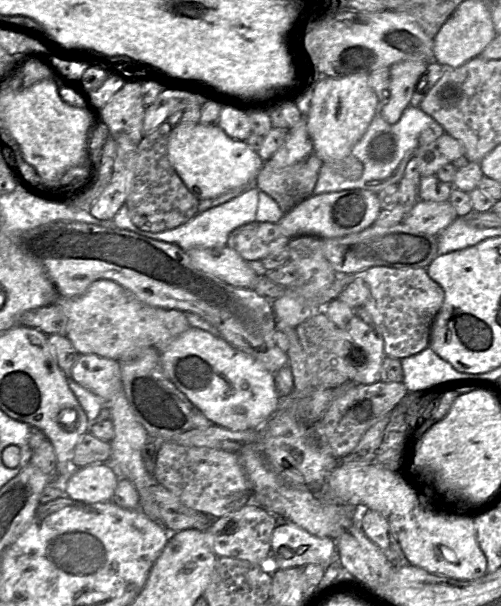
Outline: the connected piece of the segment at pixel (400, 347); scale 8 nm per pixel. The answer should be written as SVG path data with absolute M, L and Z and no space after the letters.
M371 267L356 274L347 275L353 275L354 280L362 279L370 289L369 299L363 307L383 338L384 351L387 356L403 359L415 355L429 346L431 327L442 306L444 291L429 277L426 268Z

